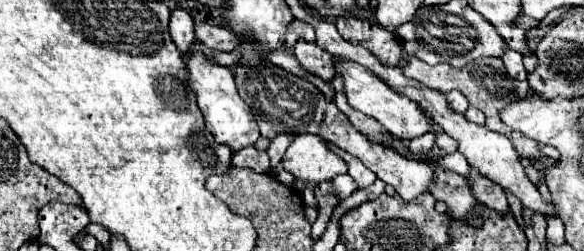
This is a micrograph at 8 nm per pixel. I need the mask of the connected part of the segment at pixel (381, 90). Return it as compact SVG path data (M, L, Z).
M342 61L336 63L336 71L342 75L344 79L344 91L346 91L346 97L348 97L348 103L350 107L358 109L360 113L368 115L368 117L374 117L378 123L382 123L386 127L388 133L392 133L394 137L398 139L404 139L404 141L410 141L424 133L434 133L436 135L436 147L442 151L442 153L454 153L458 149L458 143L454 139L450 139L440 127L432 127L432 121L428 118L420 108L420 105L416 101L410 101L406 95L398 95L394 93L386 83L382 83L370 69L366 69L364 65L360 63L354 63L354 61Z

